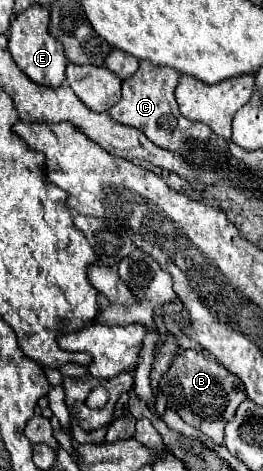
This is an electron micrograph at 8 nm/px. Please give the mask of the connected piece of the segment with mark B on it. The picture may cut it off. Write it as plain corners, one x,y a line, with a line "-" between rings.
187,349
175,357
171,369
161,377
159,389
167,397
167,407
175,409
187,425
201,429
215,443
223,443
225,425
233,419
239,403
247,399
235,375
229,375
215,359
195,349

